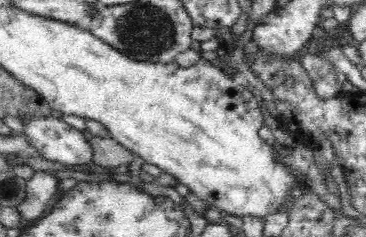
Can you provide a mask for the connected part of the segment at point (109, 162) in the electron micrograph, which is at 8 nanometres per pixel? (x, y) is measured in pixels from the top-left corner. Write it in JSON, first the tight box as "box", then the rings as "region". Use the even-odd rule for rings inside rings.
{"box":[89,136,133,167],"region":[[[92,136],[89,143],[93,147],[91,162],[101,167],[119,167],[130,164],[133,160],[133,151],[121,146],[113,137],[101,138]]]}

